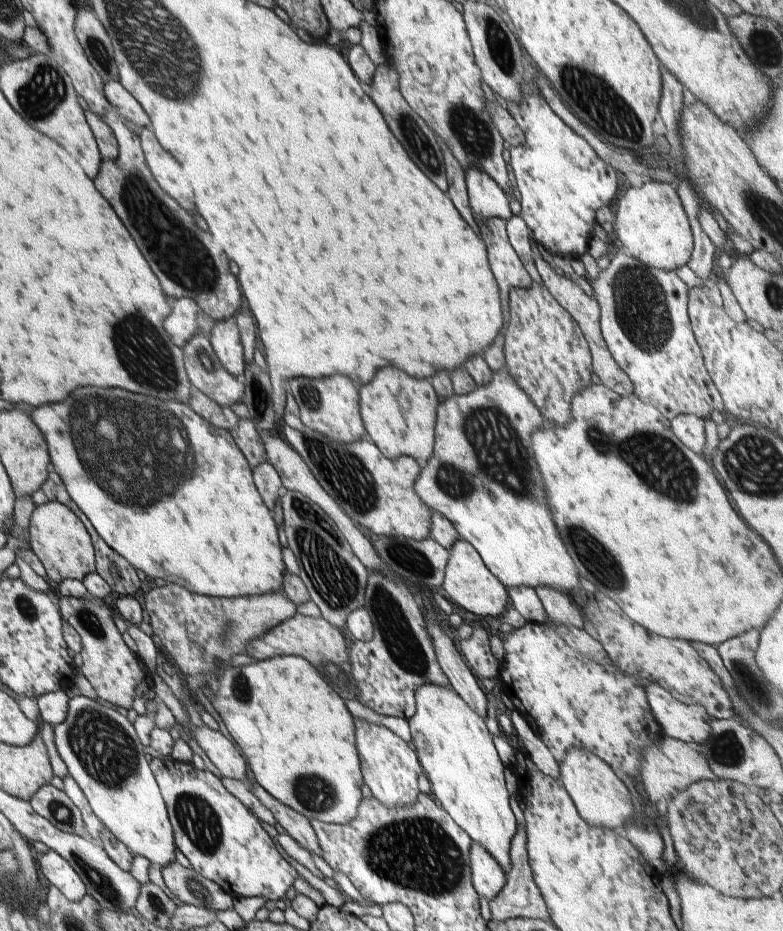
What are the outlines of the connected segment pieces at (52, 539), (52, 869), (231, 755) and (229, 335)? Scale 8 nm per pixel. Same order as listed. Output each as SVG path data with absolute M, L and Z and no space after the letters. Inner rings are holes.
M57 501L35 506L30 516L29 543L31 550L44 565L53 587L57 587L66 579L83 581L90 573L97 573L95 551L90 534L86 531L80 518L70 508Z
M50 849L46 854L42 854L38 858L38 866L40 866L39 872L42 872L46 880L58 888L67 900L78 902L88 895L80 876L62 856L58 855L58 852Z
M192 724L190 735L224 778L238 781L247 780L248 764L232 740L228 740L220 731L216 732L206 724L202 726Z
M234 316L213 323L209 341L219 362L235 377L245 374L245 348Z

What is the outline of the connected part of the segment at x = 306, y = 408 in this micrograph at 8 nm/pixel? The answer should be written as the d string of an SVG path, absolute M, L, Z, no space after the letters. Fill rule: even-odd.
M341 374L321 379L296 377L290 379L288 384L290 393L299 406L301 421L308 430L346 444L368 437L361 417L359 386L348 377Z

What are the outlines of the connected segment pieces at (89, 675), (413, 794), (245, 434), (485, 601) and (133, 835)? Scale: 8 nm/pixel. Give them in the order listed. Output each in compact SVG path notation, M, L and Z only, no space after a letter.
M56 597L57 608L61 618L64 618L70 626L78 632L82 642L82 674L94 688L98 698L112 704L115 708L122 707L132 709L137 687L142 683L151 682L150 672L144 666L139 656L132 652L124 643L112 612L106 604L98 604L96 600L72 597Z
M352 718L352 720L354 720L354 736L360 770L372 795L388 808L414 804L418 800L418 794L421 794L418 788L418 776L423 772L416 752L392 730L380 724L370 724L360 718Z
M240 418L239 424L230 430L230 434L238 448L244 453L252 470L266 460L267 454L260 433L256 431L254 424L249 419Z
M463 539L456 540L448 549L448 564L442 586L452 602L476 616L489 616L497 620L506 610L506 604L509 604L507 588L483 564L478 552Z
M74 696L68 702L68 709L66 720L54 727L54 743L68 772L84 792L93 814L102 822L103 827L110 830L135 855L142 856L161 868L176 862L177 847L166 804L134 726L115 708L86 696Z

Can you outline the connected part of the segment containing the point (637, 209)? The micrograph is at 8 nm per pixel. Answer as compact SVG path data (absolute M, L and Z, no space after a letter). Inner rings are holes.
M640 180L640 184L636 186L632 184L632 188L622 196L614 217L614 236L636 260L640 260L648 267L666 271L675 271L688 265L688 260L692 256L694 238L692 238L690 222L677 194L677 188L663 181Z

